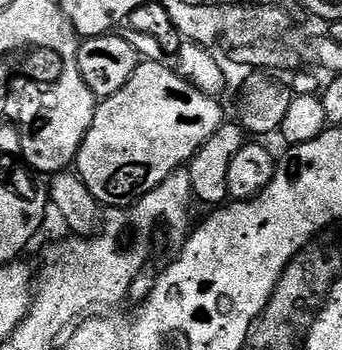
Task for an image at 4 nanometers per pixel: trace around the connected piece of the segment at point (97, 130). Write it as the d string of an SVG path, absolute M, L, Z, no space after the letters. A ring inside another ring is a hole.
M140 61L125 88L113 92L113 96L102 99L96 105L93 124L74 160L74 169L88 186L92 196L104 207L127 208L137 204L174 170L184 169L194 159L198 150L210 140L213 132L225 125L223 110L219 104L219 98L211 98L201 92L163 62Z

